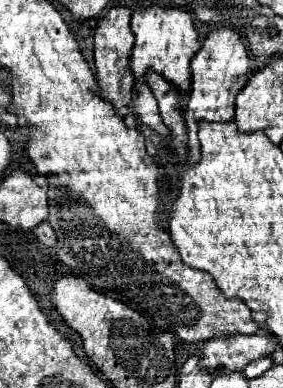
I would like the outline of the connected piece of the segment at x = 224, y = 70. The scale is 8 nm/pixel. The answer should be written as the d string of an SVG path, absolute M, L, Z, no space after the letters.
M217 27L213 29L199 53L191 61L191 89L187 93L185 101L185 121L189 129L189 161L197 161L199 157L199 139L197 139L197 129L199 121L229 121L235 117L235 97L237 93L247 85L251 77L251 59L245 47L245 41L239 33L235 33L229 27Z

